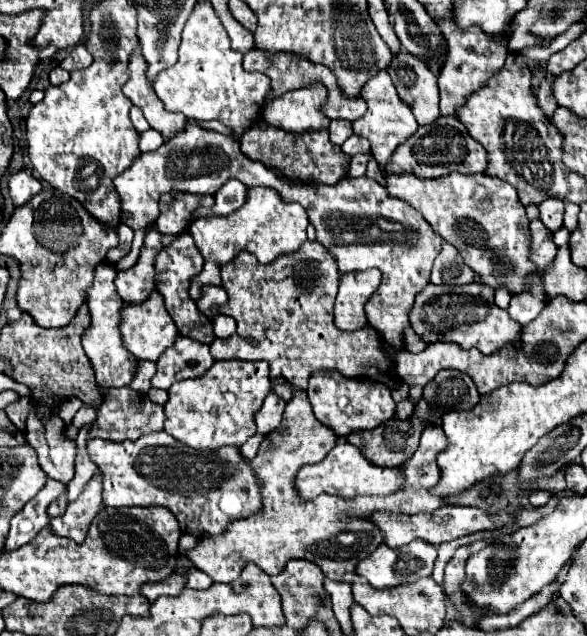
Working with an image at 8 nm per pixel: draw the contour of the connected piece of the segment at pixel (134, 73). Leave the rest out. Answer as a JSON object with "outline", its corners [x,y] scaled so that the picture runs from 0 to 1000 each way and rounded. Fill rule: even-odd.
{"outline":[[[227,83],[220,93],[220,124],[210,134],[210,146],[223,156],[227,165],[233,165],[254,197],[281,212],[281,219],[291,219],[302,206],[308,206],[319,197],[319,184],[308,184],[305,178],[291,178],[281,171],[278,159],[264,149],[261,137],[254,134],[247,121],[247,93],[240,83]]]}

